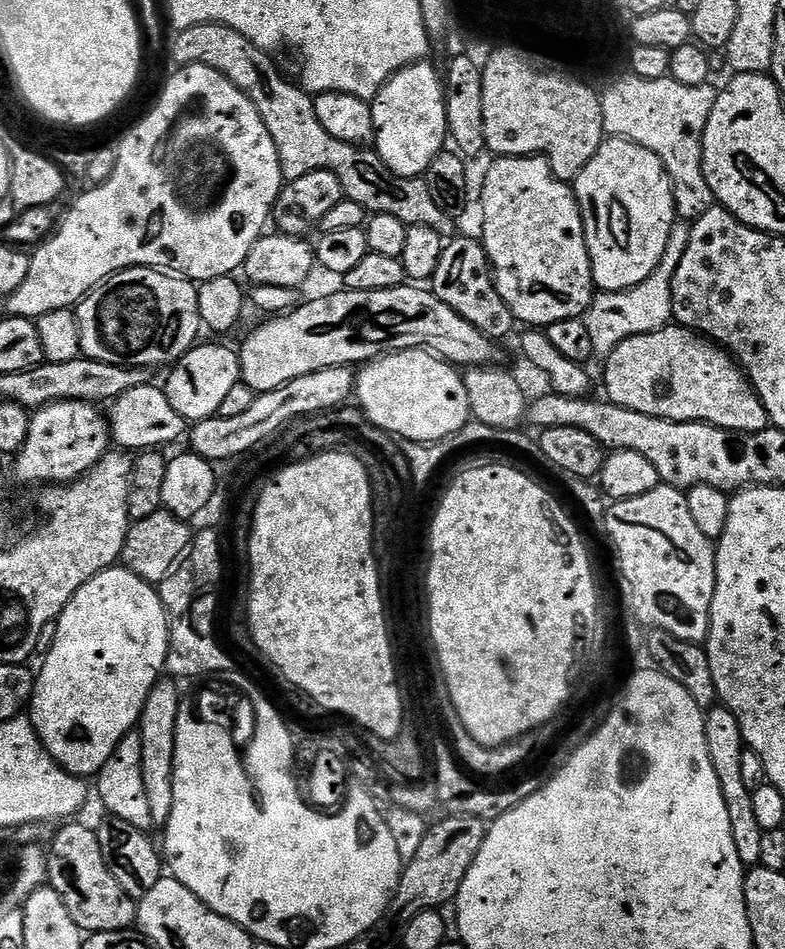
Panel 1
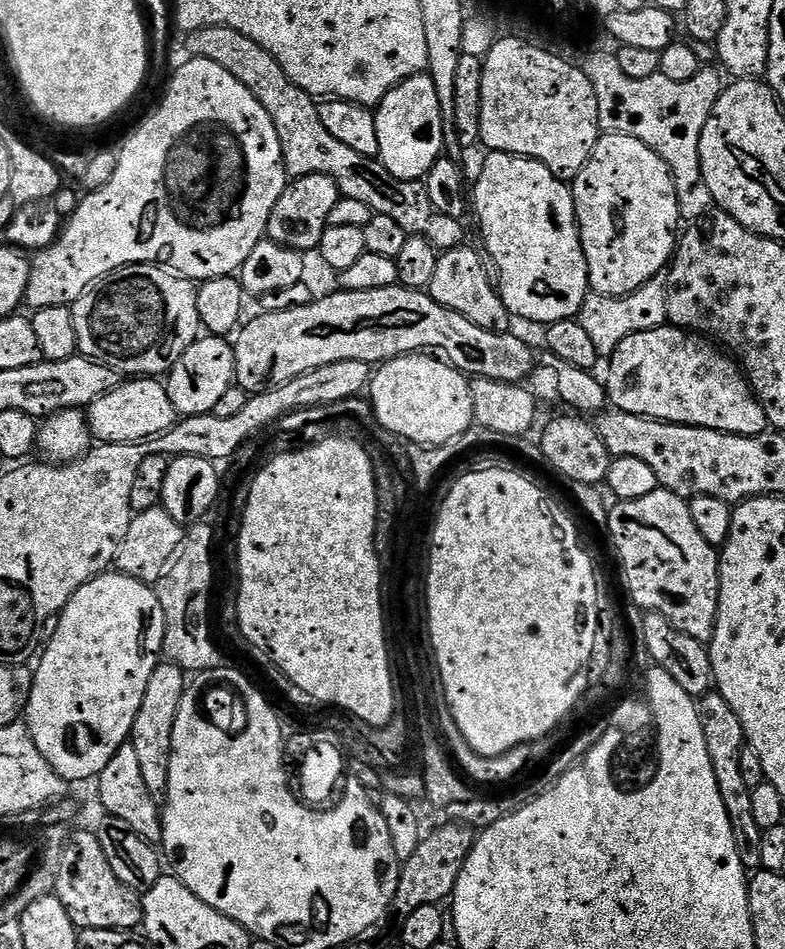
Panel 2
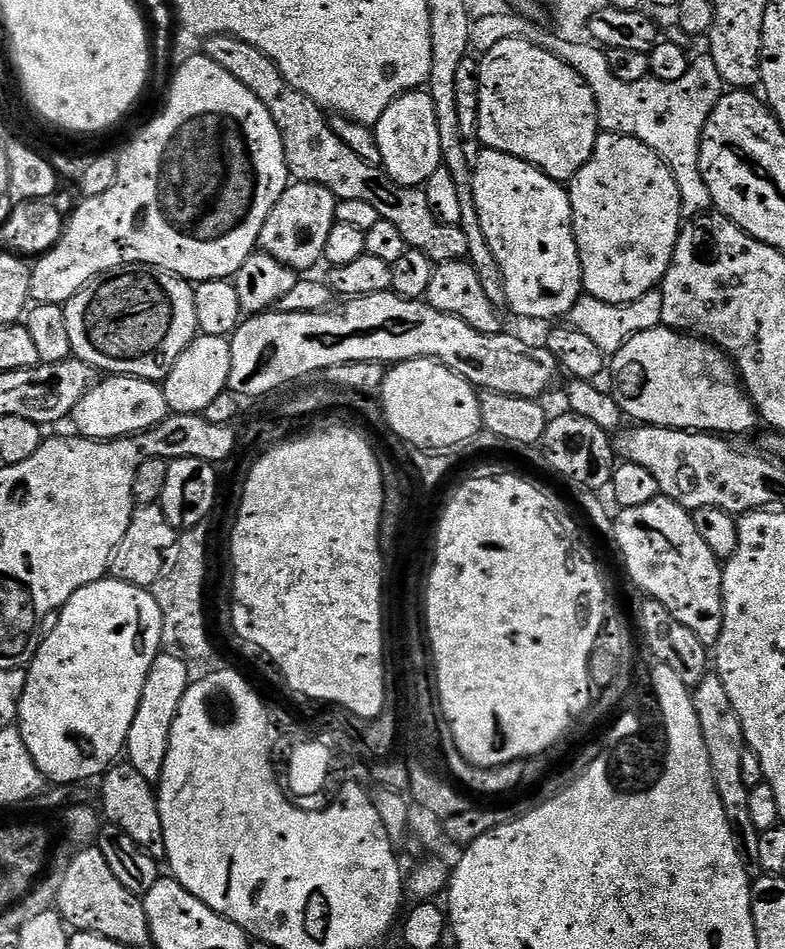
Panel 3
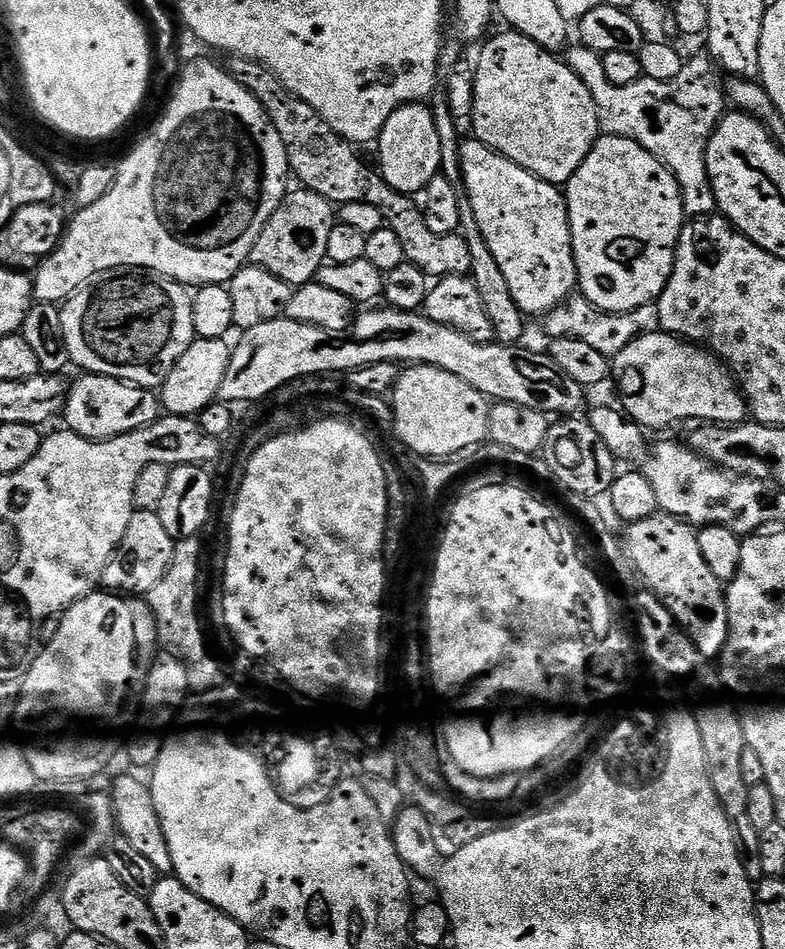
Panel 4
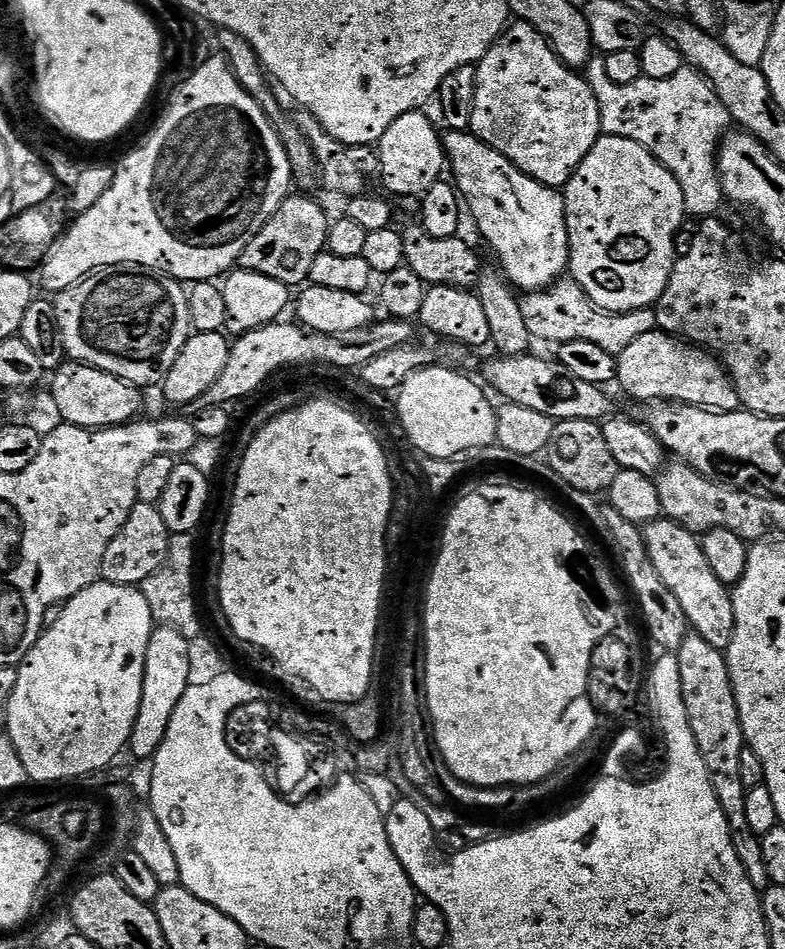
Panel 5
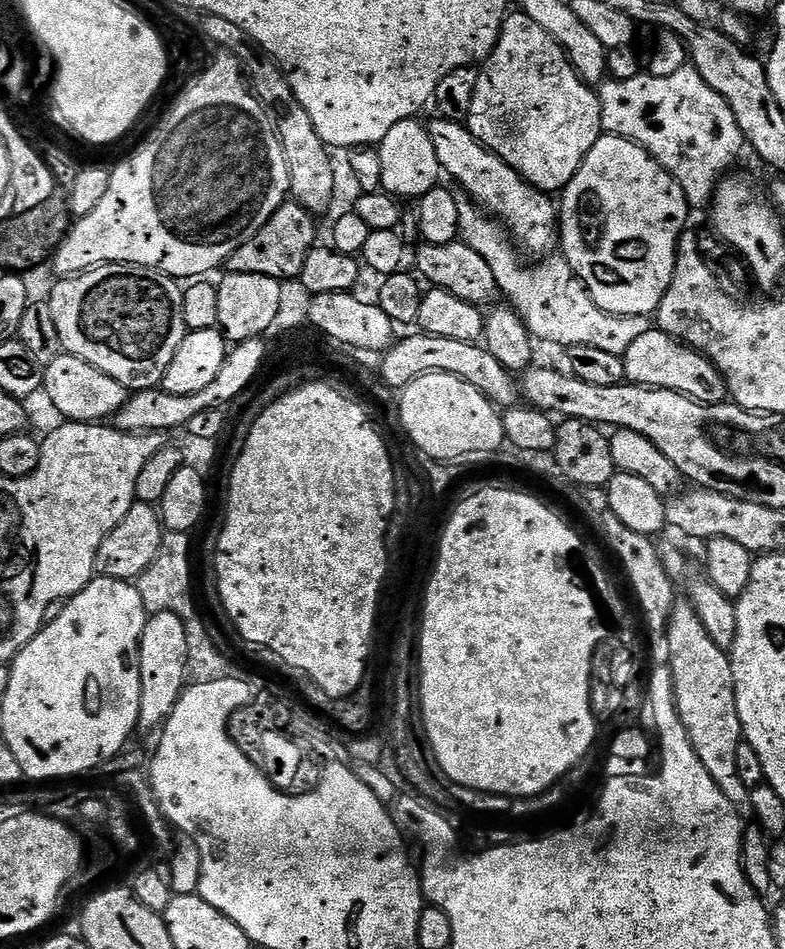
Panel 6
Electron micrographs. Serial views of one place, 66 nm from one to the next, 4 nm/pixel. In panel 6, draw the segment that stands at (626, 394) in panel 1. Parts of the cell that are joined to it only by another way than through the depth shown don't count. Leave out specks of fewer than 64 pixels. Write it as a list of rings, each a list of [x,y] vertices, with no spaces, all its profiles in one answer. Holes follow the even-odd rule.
[[[653,330],[642,334],[642,338],[635,340],[630,350],[626,350],[623,358],[624,375],[629,384],[670,390],[703,404],[723,404],[729,399],[728,387],[720,371],[700,352],[665,332]]]

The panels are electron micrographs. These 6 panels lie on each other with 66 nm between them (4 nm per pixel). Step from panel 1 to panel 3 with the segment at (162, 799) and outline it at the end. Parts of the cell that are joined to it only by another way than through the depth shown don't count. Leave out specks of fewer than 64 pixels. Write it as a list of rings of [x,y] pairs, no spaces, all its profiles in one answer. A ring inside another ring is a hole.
[[[157,656],[154,666],[150,666],[150,674],[146,674],[142,702],[138,702],[138,714],[134,714],[134,726],[130,726],[126,745],[127,763],[132,764],[142,778],[159,781],[166,762],[166,750],[170,750],[170,730],[174,726],[174,718],[178,718],[178,706],[182,706],[188,685],[188,665],[176,656]]]

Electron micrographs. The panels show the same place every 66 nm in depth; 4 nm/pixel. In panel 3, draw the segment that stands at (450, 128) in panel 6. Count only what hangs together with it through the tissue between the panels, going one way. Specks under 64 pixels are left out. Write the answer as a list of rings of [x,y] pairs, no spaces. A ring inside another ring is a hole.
[[[493,148],[479,151],[471,165],[474,202],[486,242],[501,267],[507,307],[528,320],[559,321],[584,292],[568,188],[522,158]]]

